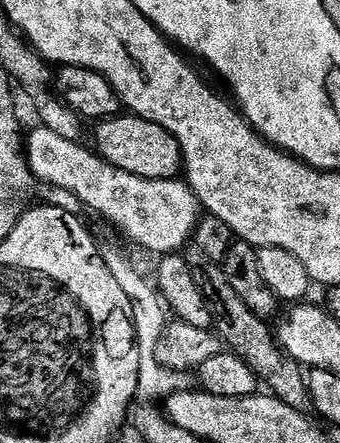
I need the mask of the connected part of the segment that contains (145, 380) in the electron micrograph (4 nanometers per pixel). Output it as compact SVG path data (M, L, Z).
M107 245L102 246L101 256L107 265L107 269L111 269L111 277L115 277L115 281L119 281L119 285L123 288L123 293L127 293L127 297L133 303L133 324L135 325L135 333L137 334L137 348L141 354L139 385L137 386L138 396L142 400L145 398L161 401L177 391L186 390L186 372L172 371L169 367L164 367L159 358L159 344L165 335L167 326L167 318L165 319L167 308L156 286L150 280L148 283L137 272L136 265L119 248L107 247Z

